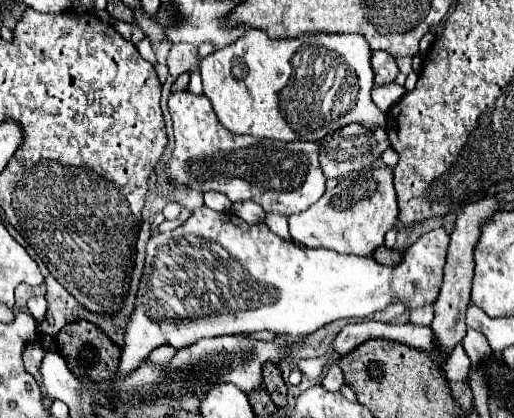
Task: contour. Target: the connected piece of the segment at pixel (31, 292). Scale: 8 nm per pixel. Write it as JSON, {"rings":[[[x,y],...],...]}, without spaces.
{"rings":[[[20,284],[20,286],[16,288],[16,306],[24,310],[26,304],[28,304],[28,300],[30,300],[32,296],[46,296],[44,284],[42,284],[42,286],[36,286],[36,288],[32,288],[32,286],[28,286],[28,284]]]}

